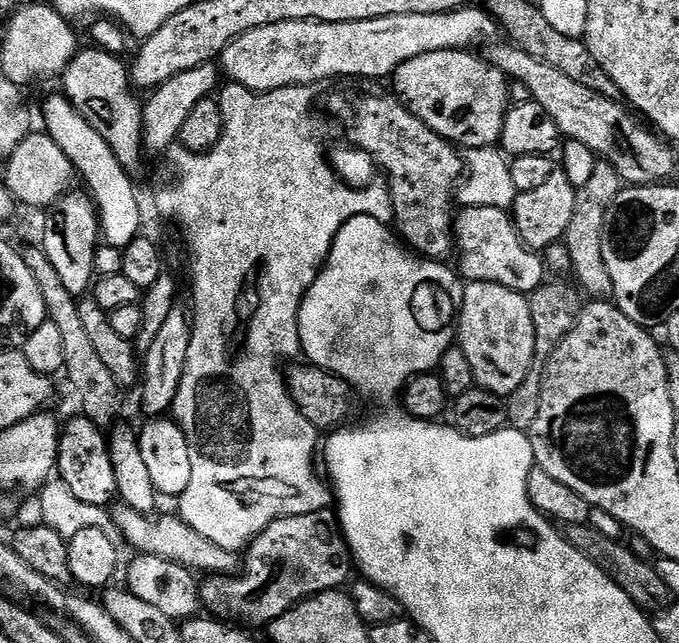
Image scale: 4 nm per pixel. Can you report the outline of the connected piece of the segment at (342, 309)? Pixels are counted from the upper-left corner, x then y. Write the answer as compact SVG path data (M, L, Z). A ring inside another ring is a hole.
M355 216L350 218L338 230L332 243L328 260L316 275L315 282L304 295L300 304L300 347L303 355L313 364L342 377L357 393L360 392L368 400L392 400L403 393L404 387L413 376L422 376L431 373L439 365L442 354L454 344L454 325L458 320L458 293L462 288L462 280L455 271L448 269L444 262L426 260L423 256L409 250L398 239L397 233L389 225L378 222L374 216Z

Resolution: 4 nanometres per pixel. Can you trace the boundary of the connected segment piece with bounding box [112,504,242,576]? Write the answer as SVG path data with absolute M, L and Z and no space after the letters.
M121 504L115 508L112 512L113 520L119 526L126 543L137 553L166 558L167 561L178 562L179 565L186 565L195 571L206 570L205 572L217 575L234 576L242 567L239 553L223 550L209 539L203 538L177 515L172 514L160 520L152 520L156 518Z

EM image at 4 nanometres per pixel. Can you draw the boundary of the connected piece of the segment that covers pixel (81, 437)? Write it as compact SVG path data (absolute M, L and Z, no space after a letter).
M83 414L76 417L60 430L60 445L56 459L56 472L62 482L79 501L107 509L111 500L117 499L114 462L110 462L110 450L105 429L99 428Z

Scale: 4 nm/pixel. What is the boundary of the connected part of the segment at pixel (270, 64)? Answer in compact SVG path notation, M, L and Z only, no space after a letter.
M471 6L456 12L398 14L362 22L287 20L258 26L234 38L220 53L218 64L231 83L251 92L316 86L319 80L332 80L335 76L380 80L383 76L391 77L402 62L410 62L418 54L451 48L468 50L473 47L471 44L487 45L497 39L496 32L498 36L498 25L487 11Z

